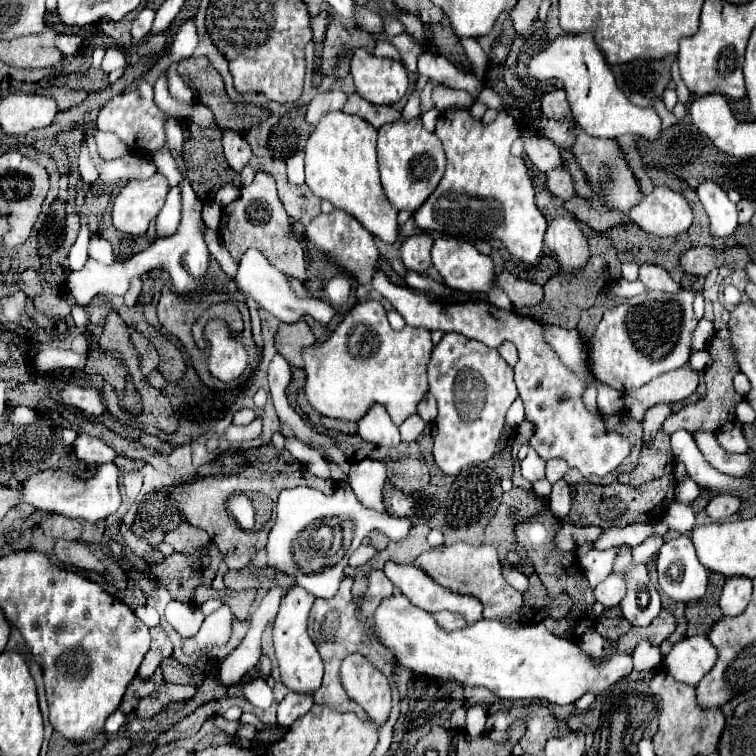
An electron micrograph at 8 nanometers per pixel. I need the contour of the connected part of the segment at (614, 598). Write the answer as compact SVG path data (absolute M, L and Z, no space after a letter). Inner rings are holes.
M611 573L603 583L595 587L595 597L605 607L617 607L627 593L627 581L621 573Z

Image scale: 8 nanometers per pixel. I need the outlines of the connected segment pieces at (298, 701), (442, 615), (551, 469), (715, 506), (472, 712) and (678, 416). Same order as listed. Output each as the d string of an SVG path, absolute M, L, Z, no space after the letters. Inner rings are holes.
M287 693L287 697L277 707L277 725L291 727L293 721L303 717L313 705L313 695L303 697L299 693Z
M439 611L433 617L445 629L463 629L465 627L465 619L457 613L451 613L451 611Z
M547 461L547 471L545 471L545 477L549 479L549 483L555 483L557 479L563 479L563 475L569 471L569 465L565 461Z
M717 495L709 501L709 505L705 507L707 515L713 519L713 521L723 521L731 515L735 515L739 511L739 505L741 501L735 497L735 495Z
M479 705L475 707L467 707L467 721L465 721L465 729L471 737L477 737L485 731L485 721L487 721L487 711Z
M721 329L717 331L715 339L709 345L711 351L711 359L705 367L705 375L703 381L707 385L707 393L703 399L699 399L695 405L687 405L677 413L671 413L665 423L663 423L663 431L665 433L675 433L677 429L685 429L689 433L693 433L695 429L707 429L707 431L717 431L725 421L733 421L735 419L735 405L743 399L741 395L735 393L733 389L733 377L737 375L737 365L735 365L735 355L729 351L729 331Z

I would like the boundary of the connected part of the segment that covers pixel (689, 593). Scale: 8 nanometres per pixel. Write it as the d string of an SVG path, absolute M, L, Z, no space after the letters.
M687 535L663 543L657 555L657 575L663 593L675 601L693 601L707 591L707 571L699 565Z

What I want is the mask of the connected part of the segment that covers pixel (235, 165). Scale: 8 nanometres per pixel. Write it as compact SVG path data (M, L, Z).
M223 129L223 149L225 149L225 159L229 167L235 171L241 171L251 159L251 147L241 133Z

